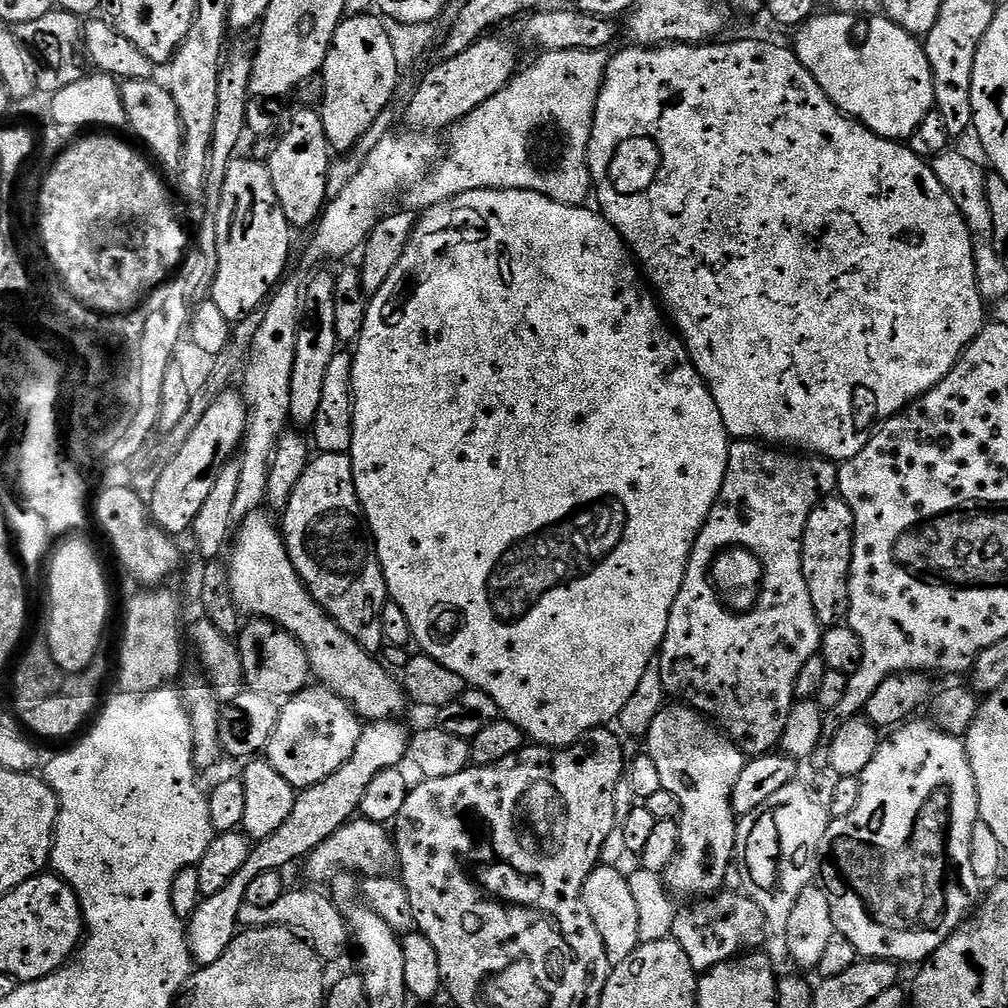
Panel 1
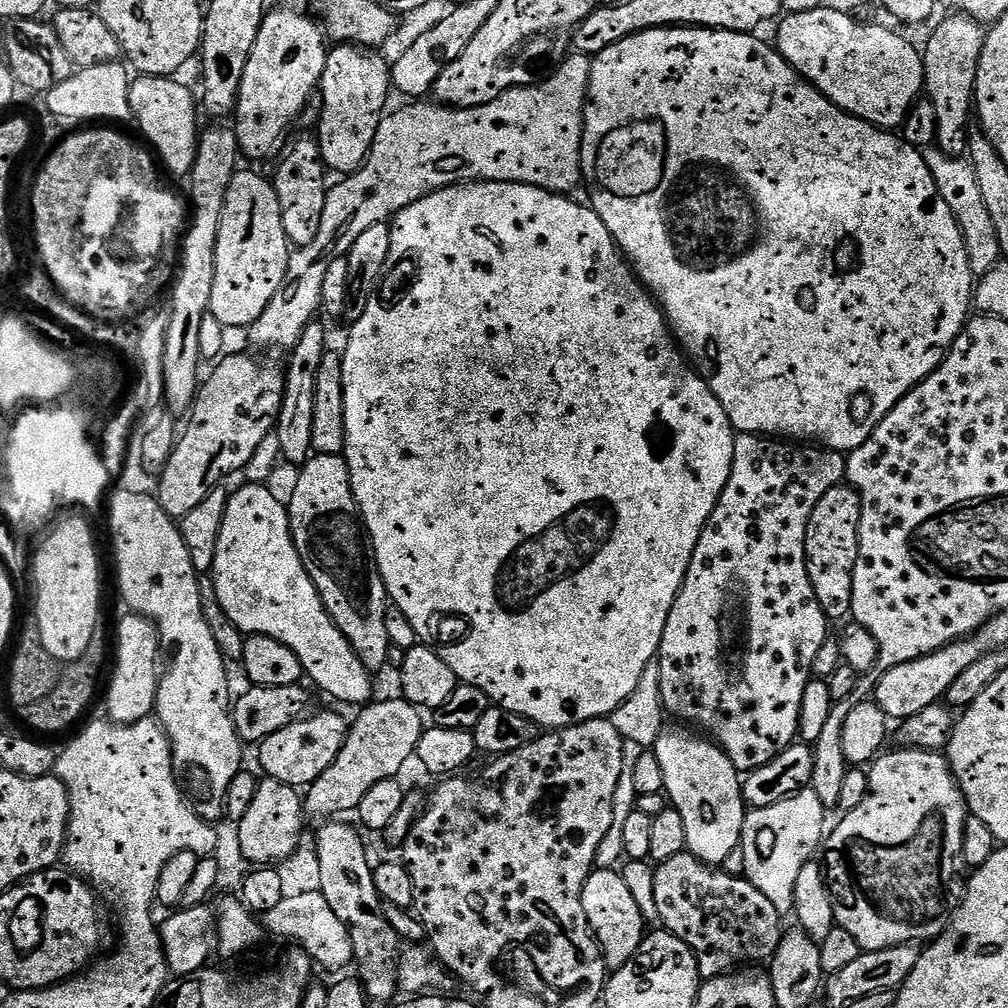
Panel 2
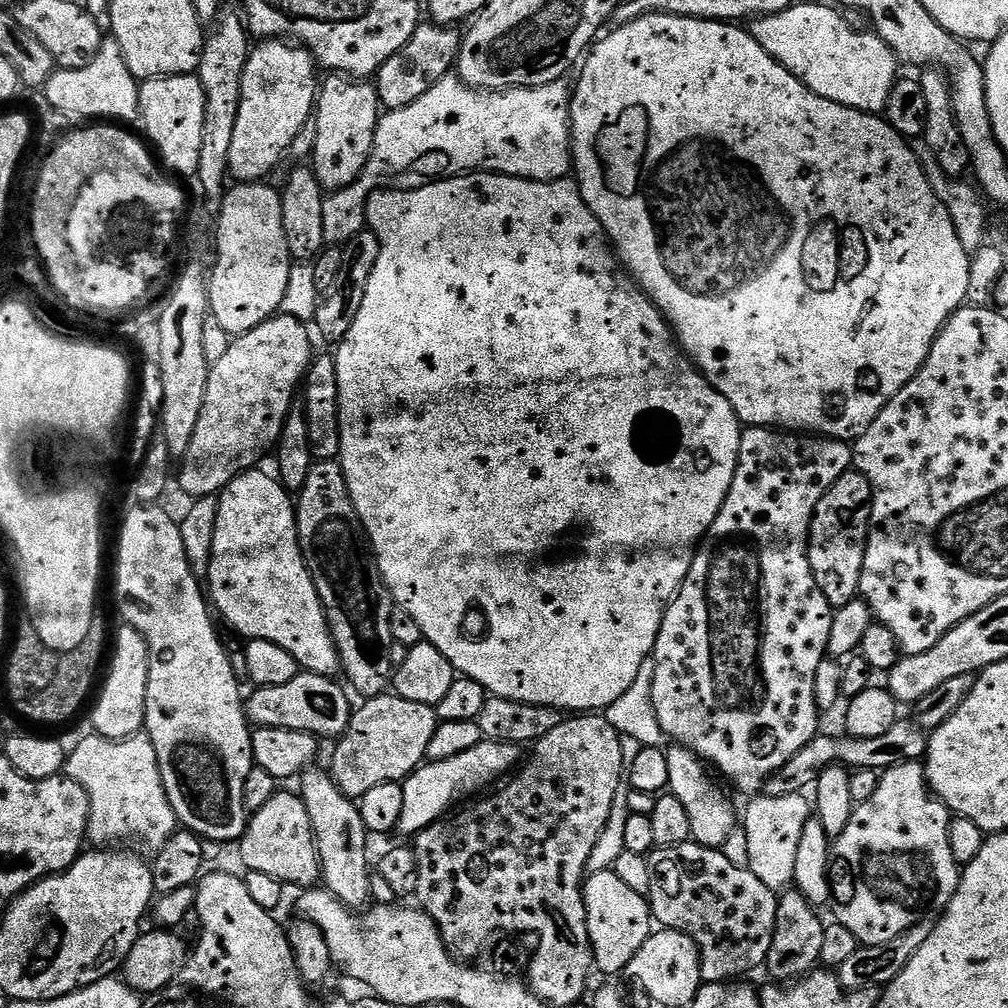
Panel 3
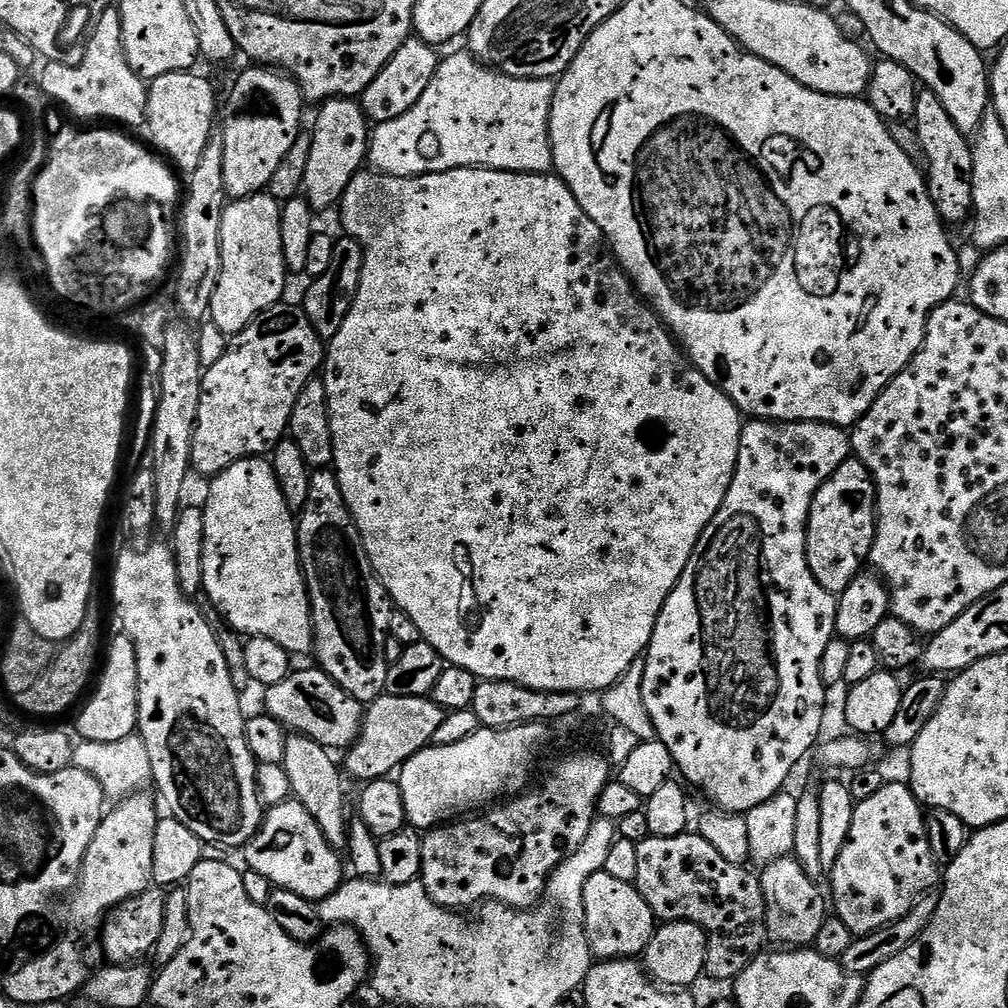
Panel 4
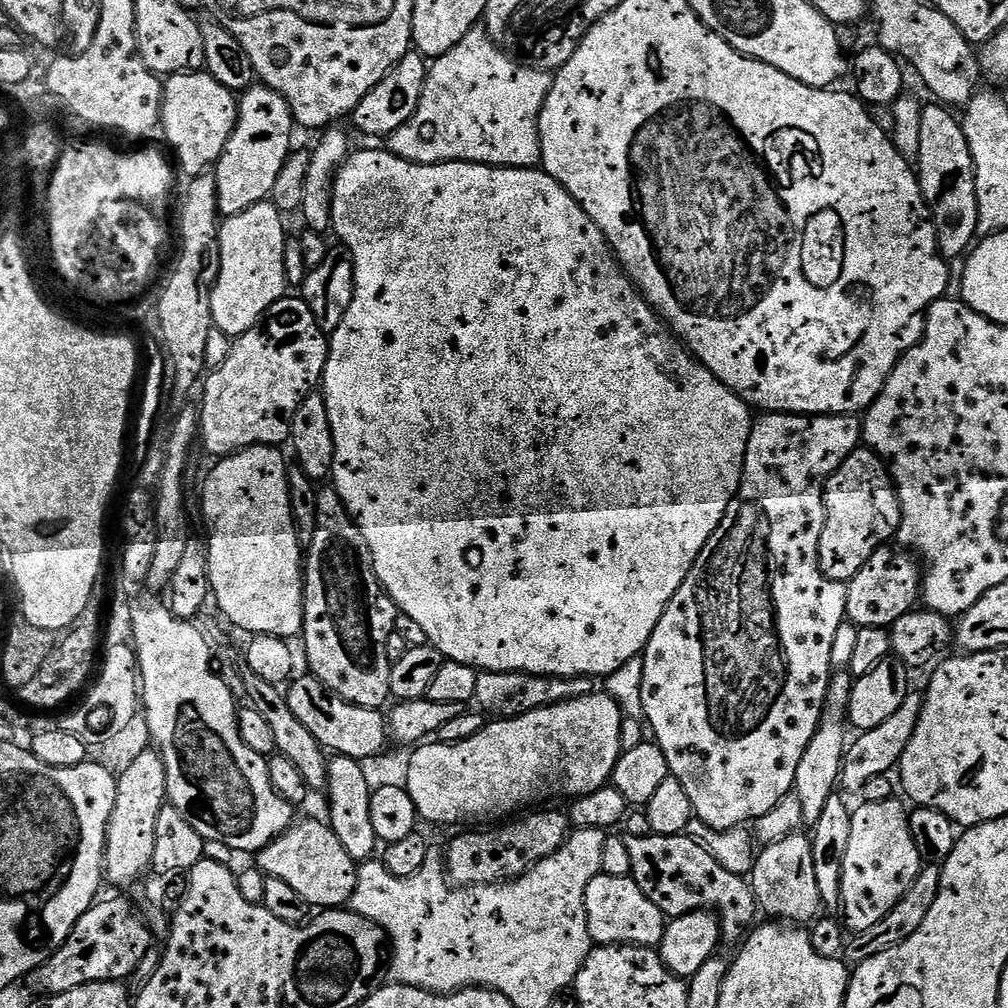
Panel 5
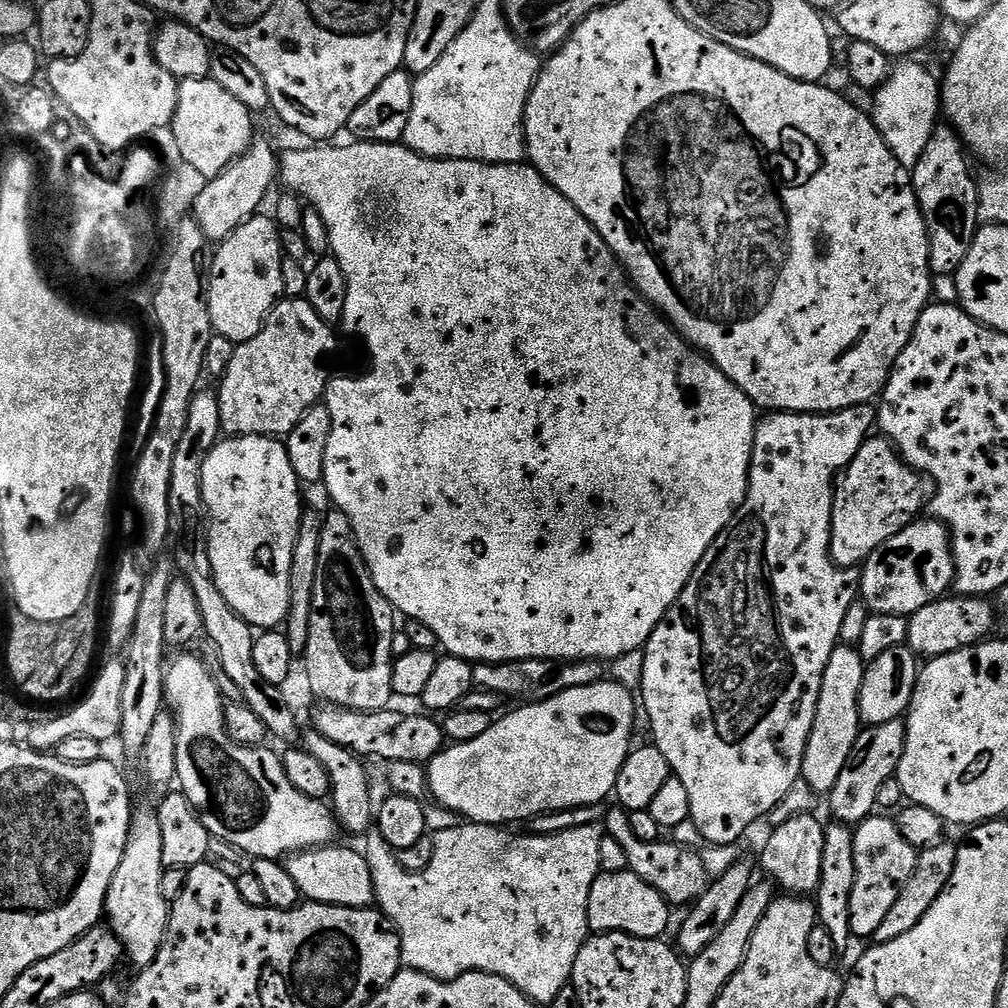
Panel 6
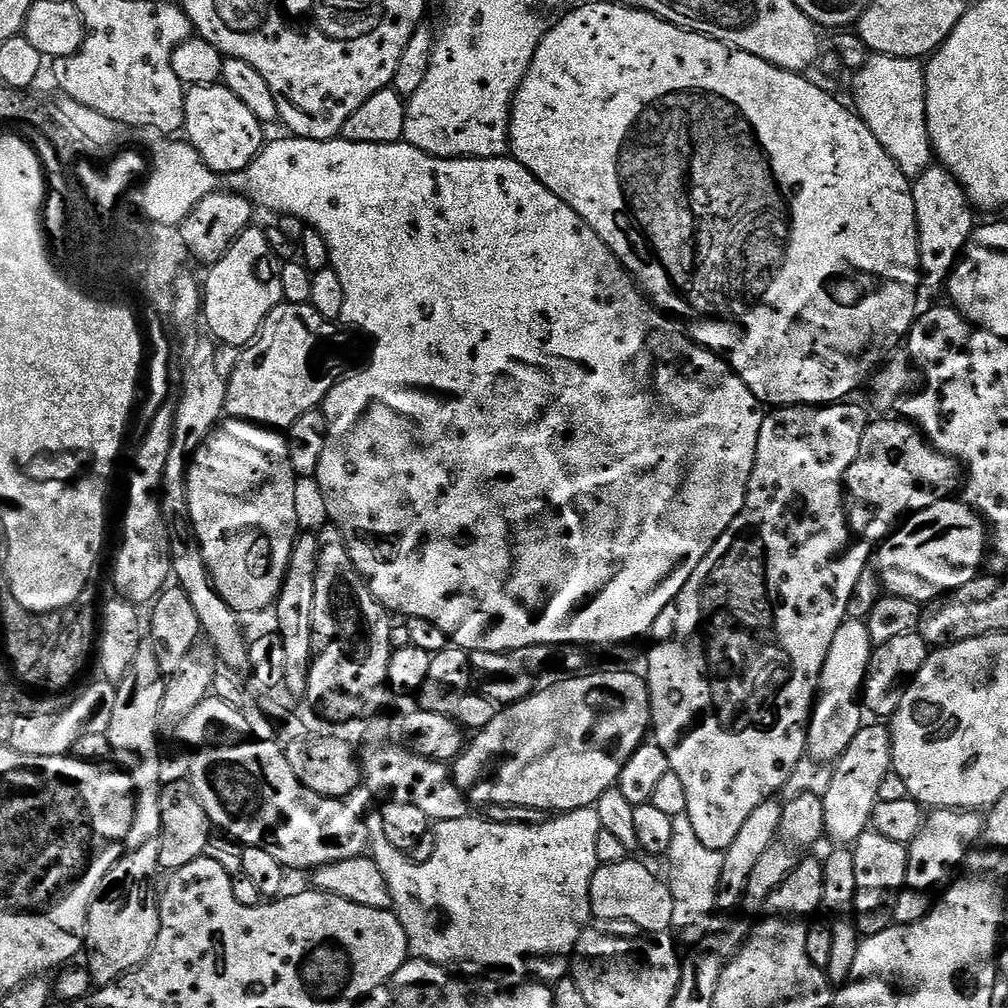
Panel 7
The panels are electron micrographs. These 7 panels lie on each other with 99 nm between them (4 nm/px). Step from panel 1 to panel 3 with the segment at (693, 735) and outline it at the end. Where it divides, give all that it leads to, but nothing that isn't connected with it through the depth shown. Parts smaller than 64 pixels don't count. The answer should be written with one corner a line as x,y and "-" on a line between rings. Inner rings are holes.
672,746
667,749
667,753
670,766
668,788
671,795
676,796
678,802
682,802
682,807
690,817
692,840
703,848
723,849
726,838
730,838
730,834
738,826
738,808
736,812
735,806
728,801
727,794
712,781
713,773
689,748

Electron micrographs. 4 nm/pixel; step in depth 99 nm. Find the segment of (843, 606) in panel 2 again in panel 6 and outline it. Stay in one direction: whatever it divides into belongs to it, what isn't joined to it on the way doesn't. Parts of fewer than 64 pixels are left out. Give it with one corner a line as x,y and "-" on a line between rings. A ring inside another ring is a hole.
865,439
858,454
854,454
848,467
839,473
832,489
832,537
828,552
837,566
849,570
863,565
868,555
878,546
882,546
882,542
894,538
894,534
898,534
906,525
913,523
921,515
920,507
923,504
925,507
926,504
926,492
924,496
924,488
920,485
921,473
905,464
900,459
899,452
887,439
872,439

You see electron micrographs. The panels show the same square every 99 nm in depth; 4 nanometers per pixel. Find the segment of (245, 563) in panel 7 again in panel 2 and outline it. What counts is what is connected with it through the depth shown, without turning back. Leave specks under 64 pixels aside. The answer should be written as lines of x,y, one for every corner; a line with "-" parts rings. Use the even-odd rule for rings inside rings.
241,484
236,493
233,491
229,495
226,514
222,518
222,530
218,534
218,550
214,554
214,566
210,573
222,610
243,634
274,638
282,642
282,646
294,650
298,662
304,667
304,676
312,679
326,695
333,696
338,703
367,705
373,699
373,673
358,658
348,639
341,634
324,609
322,598
306,566
302,566
302,558
292,537
285,501
279,500
268,484

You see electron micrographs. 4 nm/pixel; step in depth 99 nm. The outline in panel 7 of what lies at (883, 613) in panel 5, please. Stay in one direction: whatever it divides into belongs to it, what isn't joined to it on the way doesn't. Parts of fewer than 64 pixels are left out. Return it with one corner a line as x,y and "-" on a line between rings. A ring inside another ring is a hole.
941,498
934,506
912,513
887,540
879,541
877,548
880,549
877,552
875,549
874,552
874,571
881,589
887,595
913,600
915,604
924,606
953,592
955,588
966,586
966,582
976,579
981,571
980,563
984,560
984,536
986,540
986,525
981,520
979,512
969,508
963,499

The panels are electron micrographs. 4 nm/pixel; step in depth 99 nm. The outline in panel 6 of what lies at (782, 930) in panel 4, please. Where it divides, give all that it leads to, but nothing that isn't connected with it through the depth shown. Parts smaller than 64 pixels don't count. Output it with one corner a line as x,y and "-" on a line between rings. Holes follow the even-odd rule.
816,814
806,816
795,816
786,821
785,824
775,825
771,829
768,841
760,852
760,864
769,881
777,889
785,888
785,893
795,894
804,898
815,893
816,887
820,885
822,874
822,850
824,849
825,825
820,824

